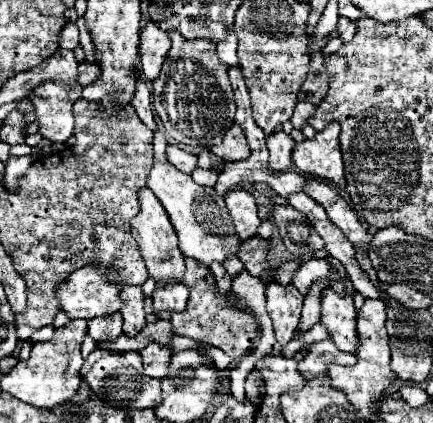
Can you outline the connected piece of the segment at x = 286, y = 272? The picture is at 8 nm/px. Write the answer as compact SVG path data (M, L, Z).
M293 259L293 261L287 261L287 263L279 265L277 271L275 271L275 281L281 283L281 285L289 285L297 267L299 267L299 259Z

